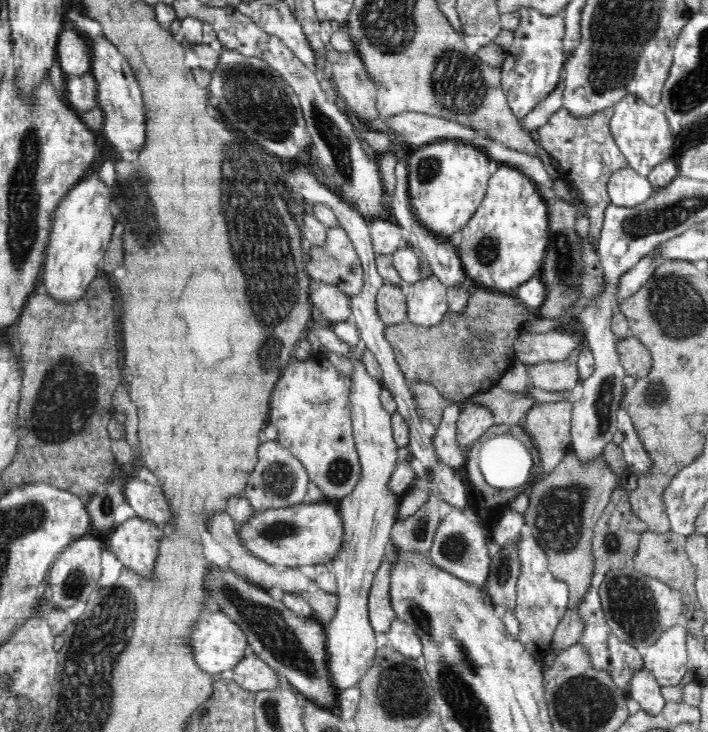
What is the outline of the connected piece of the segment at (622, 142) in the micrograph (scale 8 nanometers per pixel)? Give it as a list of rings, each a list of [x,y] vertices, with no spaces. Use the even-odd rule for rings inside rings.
[[[628,95],[624,96],[613,109],[610,132],[619,150],[628,159],[629,166],[638,174],[646,177],[656,164],[674,156],[671,128],[659,106],[650,106],[636,95]]]

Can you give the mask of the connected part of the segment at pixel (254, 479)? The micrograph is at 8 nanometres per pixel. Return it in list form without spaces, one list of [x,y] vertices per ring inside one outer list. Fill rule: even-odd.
[[[277,440],[262,441],[257,448],[257,463],[248,475],[245,498],[255,511],[277,509],[304,503],[309,476],[305,466]]]

